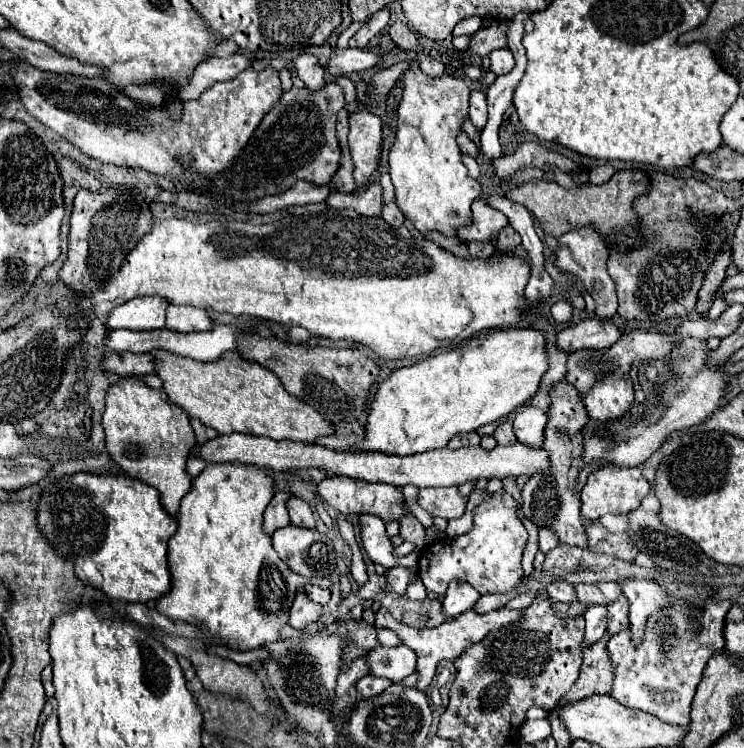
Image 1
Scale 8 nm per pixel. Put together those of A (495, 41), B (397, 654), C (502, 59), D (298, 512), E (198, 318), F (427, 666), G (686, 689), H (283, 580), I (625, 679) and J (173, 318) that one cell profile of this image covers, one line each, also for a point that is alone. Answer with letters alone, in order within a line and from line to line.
A
B
C
D
E J
F
G I
H

